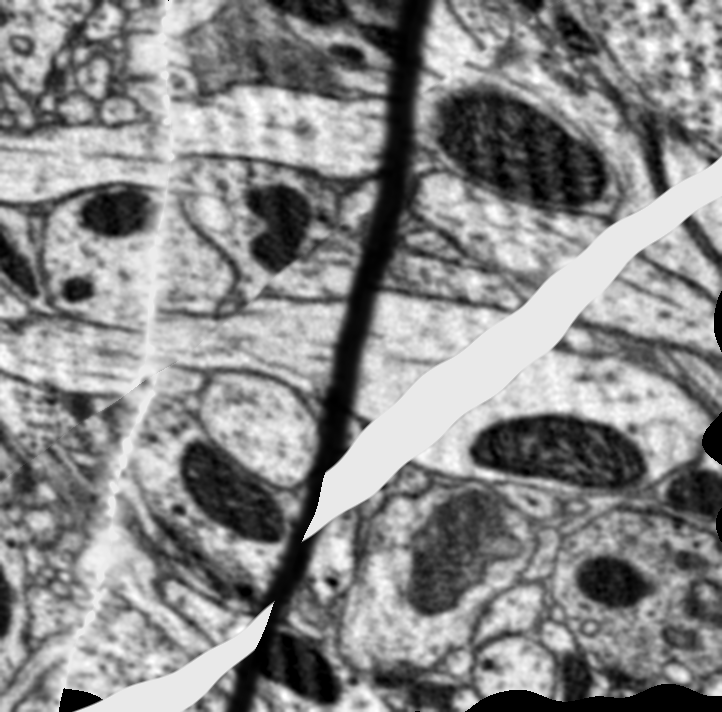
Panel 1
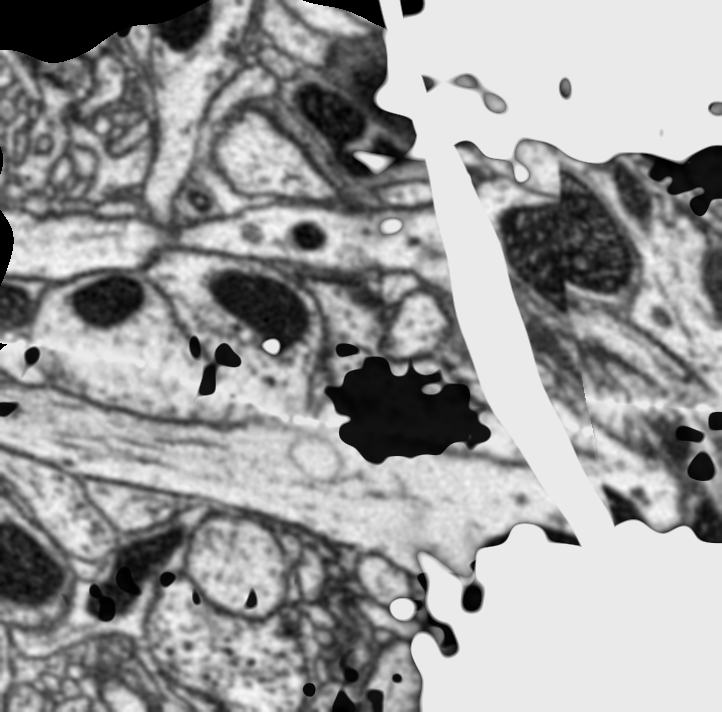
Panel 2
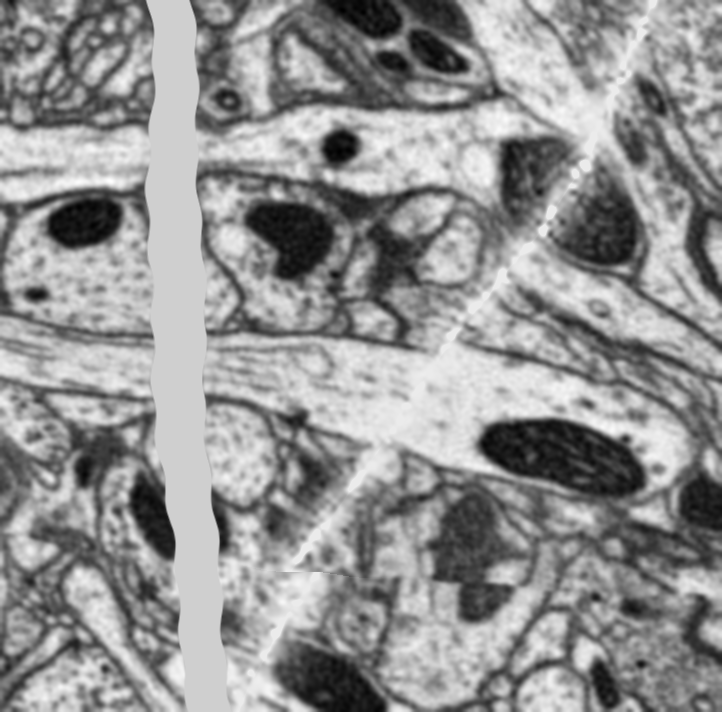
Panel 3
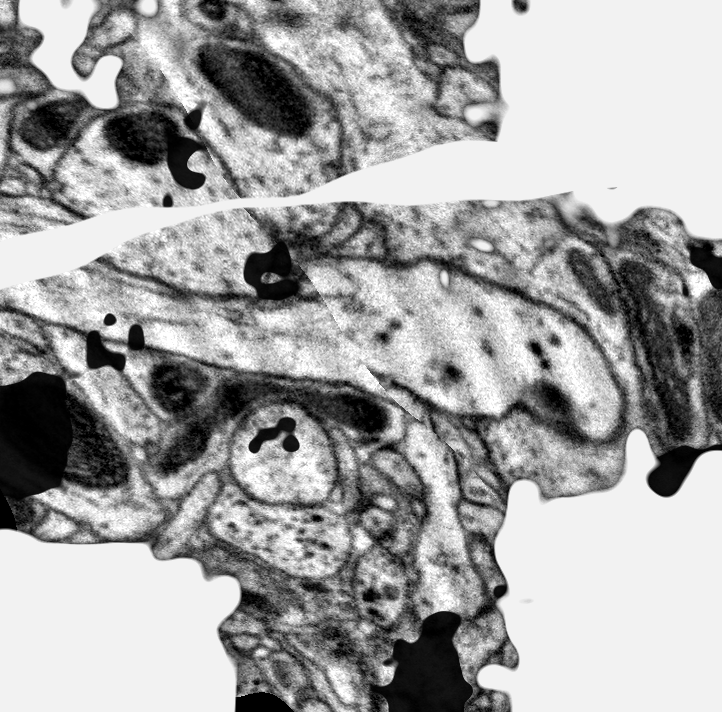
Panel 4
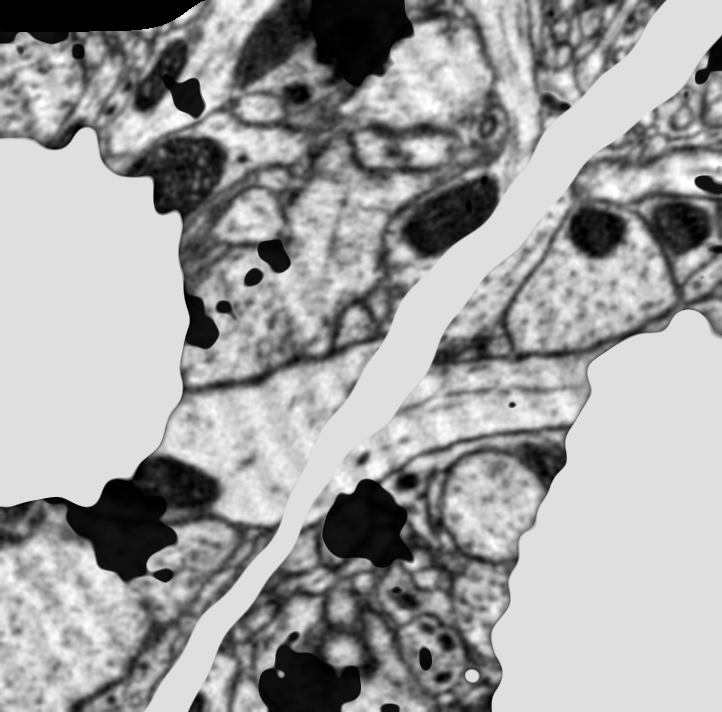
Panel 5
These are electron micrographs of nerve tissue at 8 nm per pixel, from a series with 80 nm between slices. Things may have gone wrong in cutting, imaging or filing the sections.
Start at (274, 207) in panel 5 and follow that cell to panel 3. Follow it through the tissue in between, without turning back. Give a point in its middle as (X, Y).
(453, 258)

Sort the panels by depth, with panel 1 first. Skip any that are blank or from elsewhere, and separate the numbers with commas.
1, 3, 2, 5, 4

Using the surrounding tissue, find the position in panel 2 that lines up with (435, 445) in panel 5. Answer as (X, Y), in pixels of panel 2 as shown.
(272, 507)

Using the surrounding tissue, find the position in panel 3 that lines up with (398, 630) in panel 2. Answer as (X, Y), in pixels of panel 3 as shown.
(379, 505)

